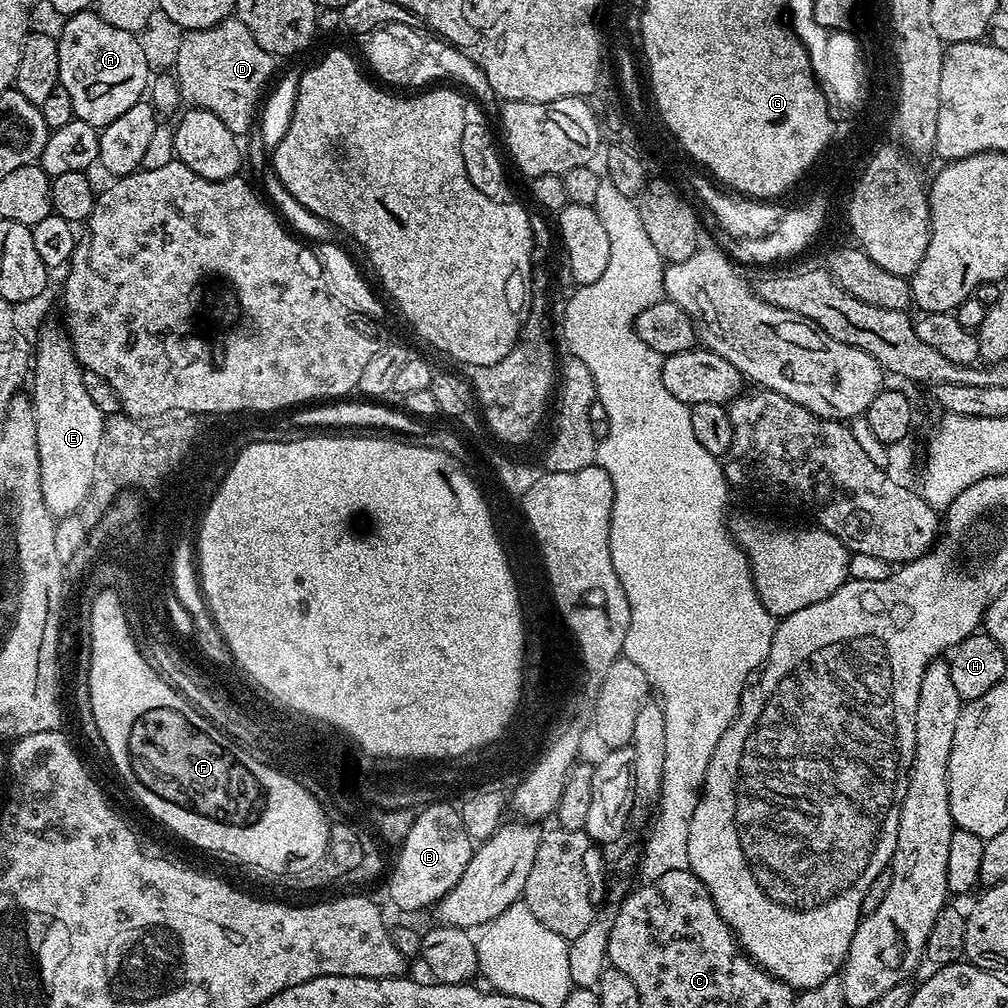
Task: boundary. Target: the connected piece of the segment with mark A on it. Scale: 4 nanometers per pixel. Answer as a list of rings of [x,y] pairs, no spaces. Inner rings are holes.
[[[95,10],[76,12],[63,23],[64,29],[58,32],[56,41],[59,87],[70,93],[76,119],[102,129],[145,99],[150,88],[146,55],[139,46],[137,33],[110,26]]]

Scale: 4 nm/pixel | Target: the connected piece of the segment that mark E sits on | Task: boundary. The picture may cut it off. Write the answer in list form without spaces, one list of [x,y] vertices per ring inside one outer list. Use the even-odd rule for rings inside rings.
[[[46,325],[36,344],[34,340],[30,399],[32,409],[36,412],[42,498],[46,502],[46,510],[54,518],[70,516],[83,509],[86,492],[93,481],[92,458],[97,457],[102,442],[106,415],[87,394],[82,384],[83,372],[72,348],[72,337],[67,327]]]

